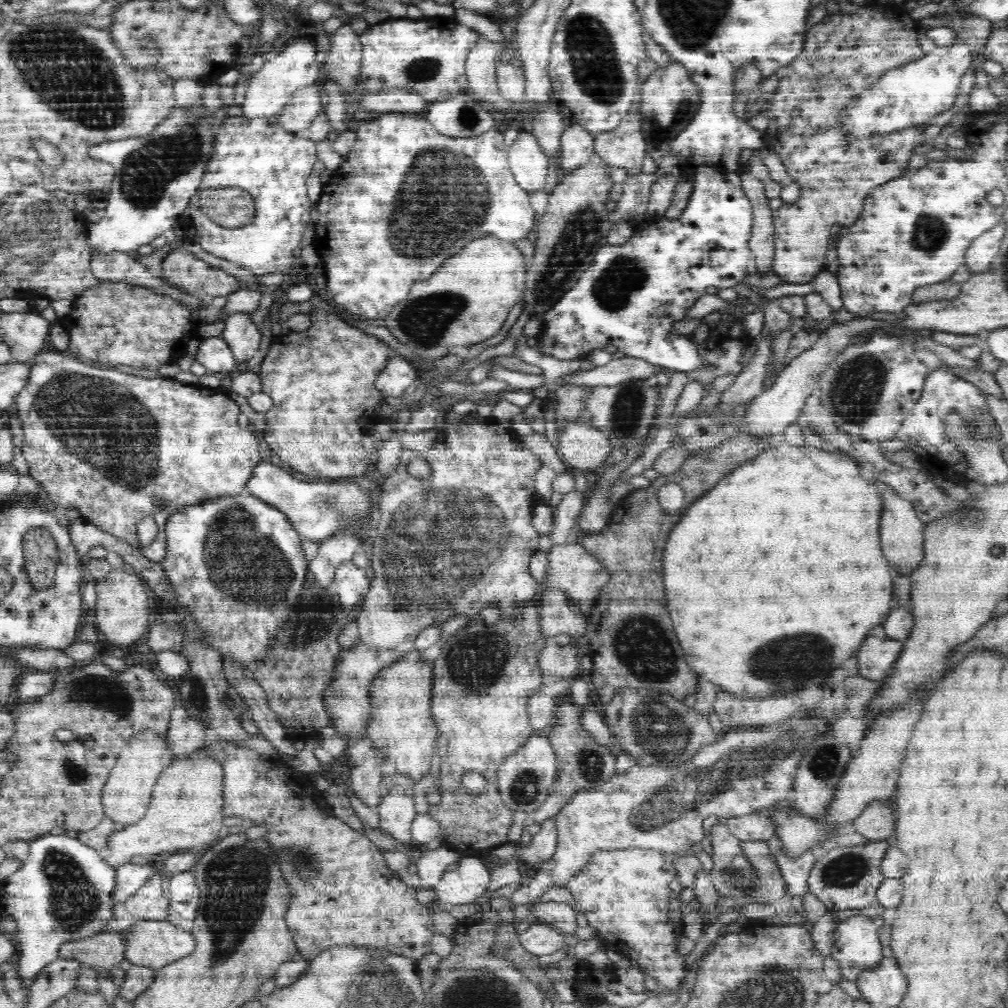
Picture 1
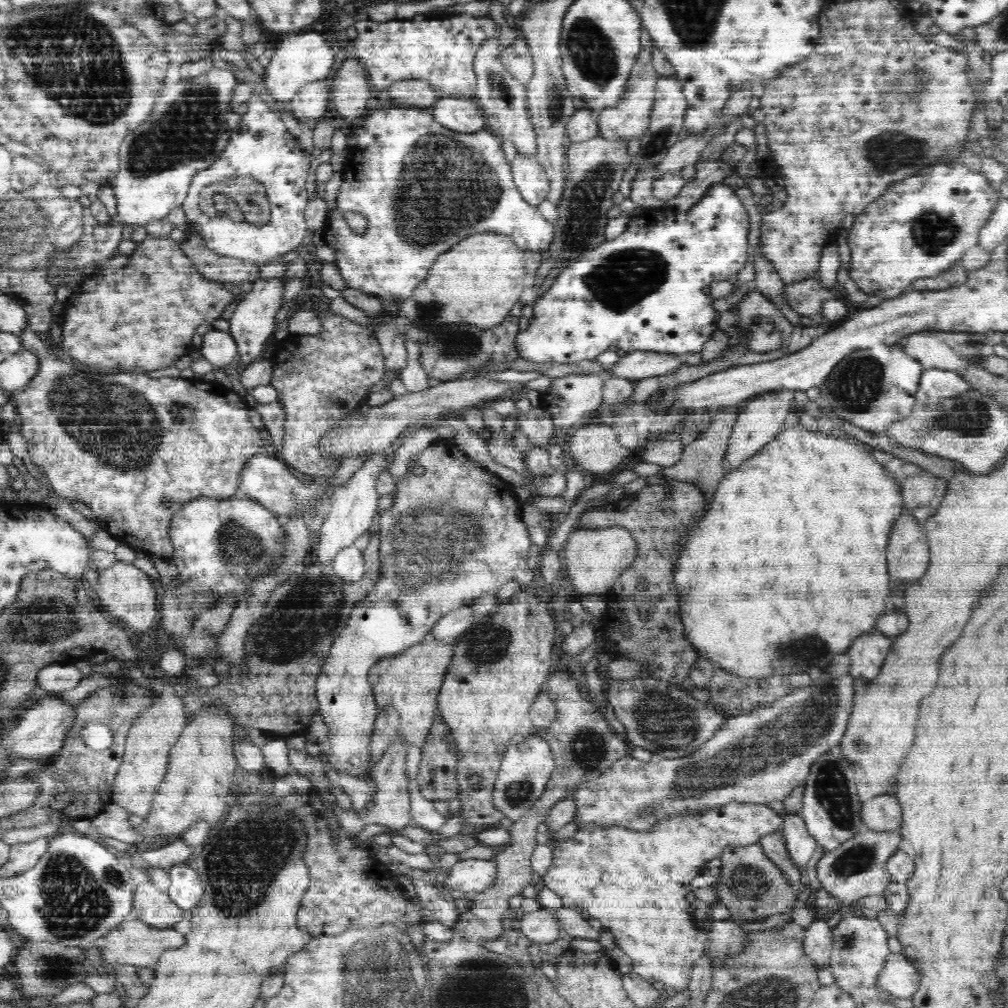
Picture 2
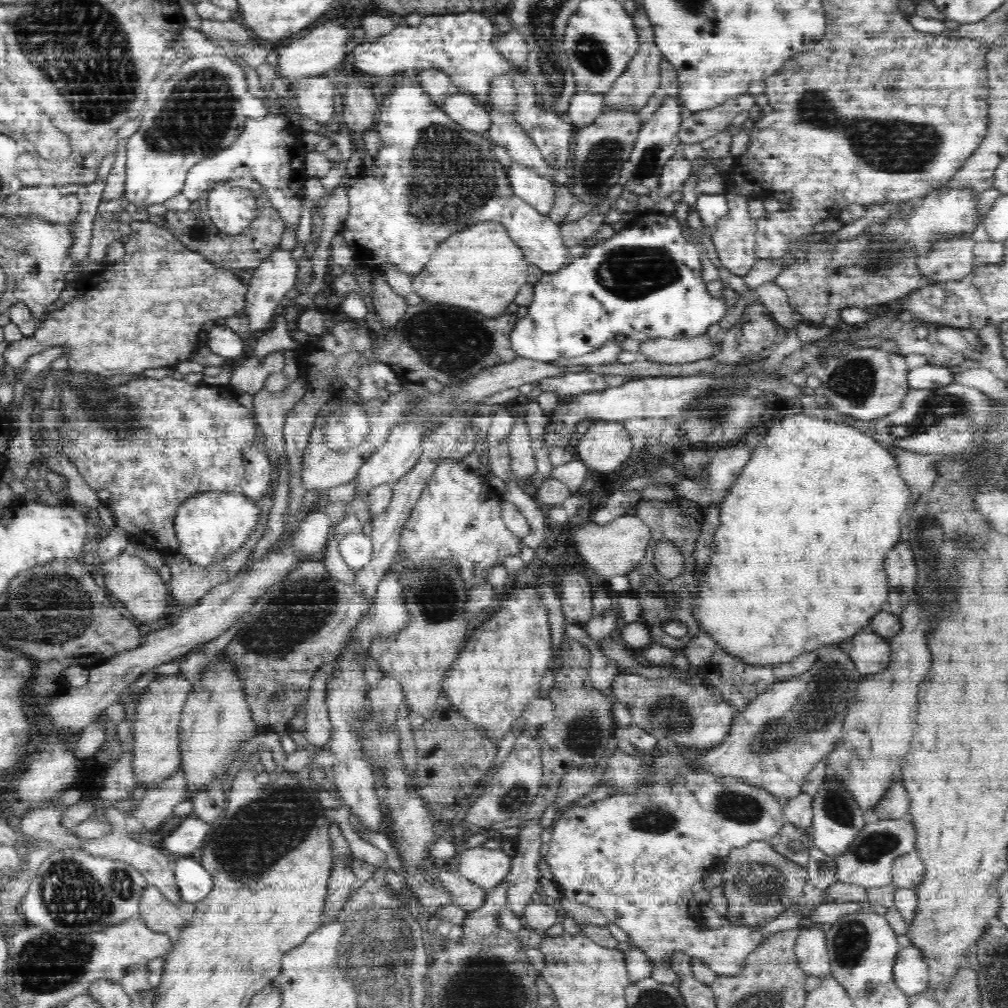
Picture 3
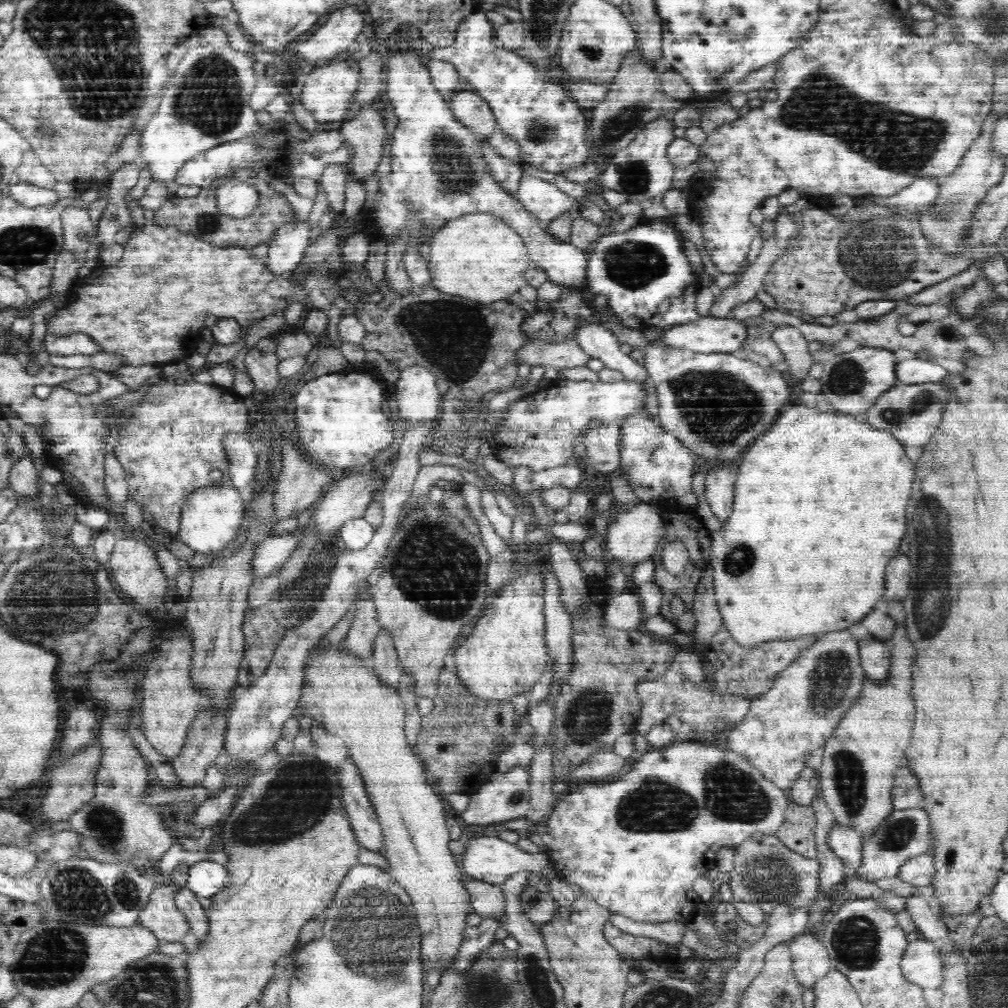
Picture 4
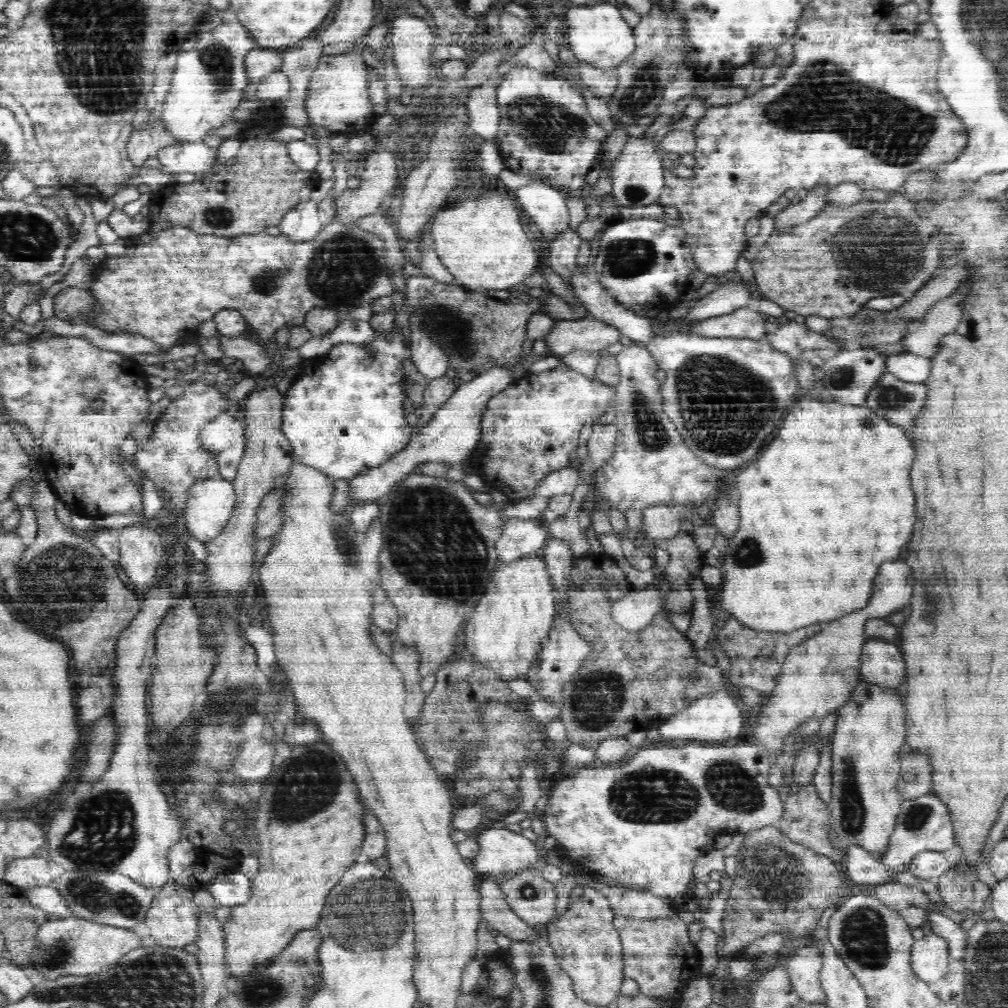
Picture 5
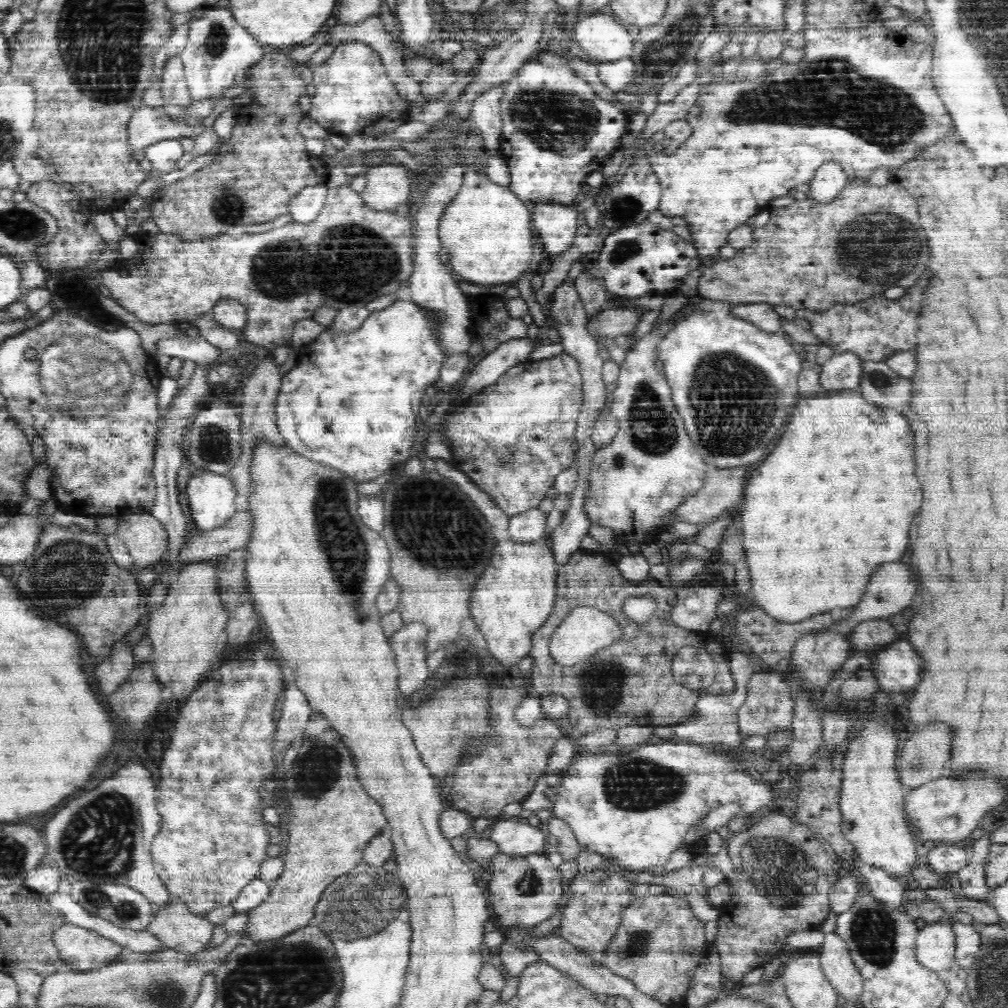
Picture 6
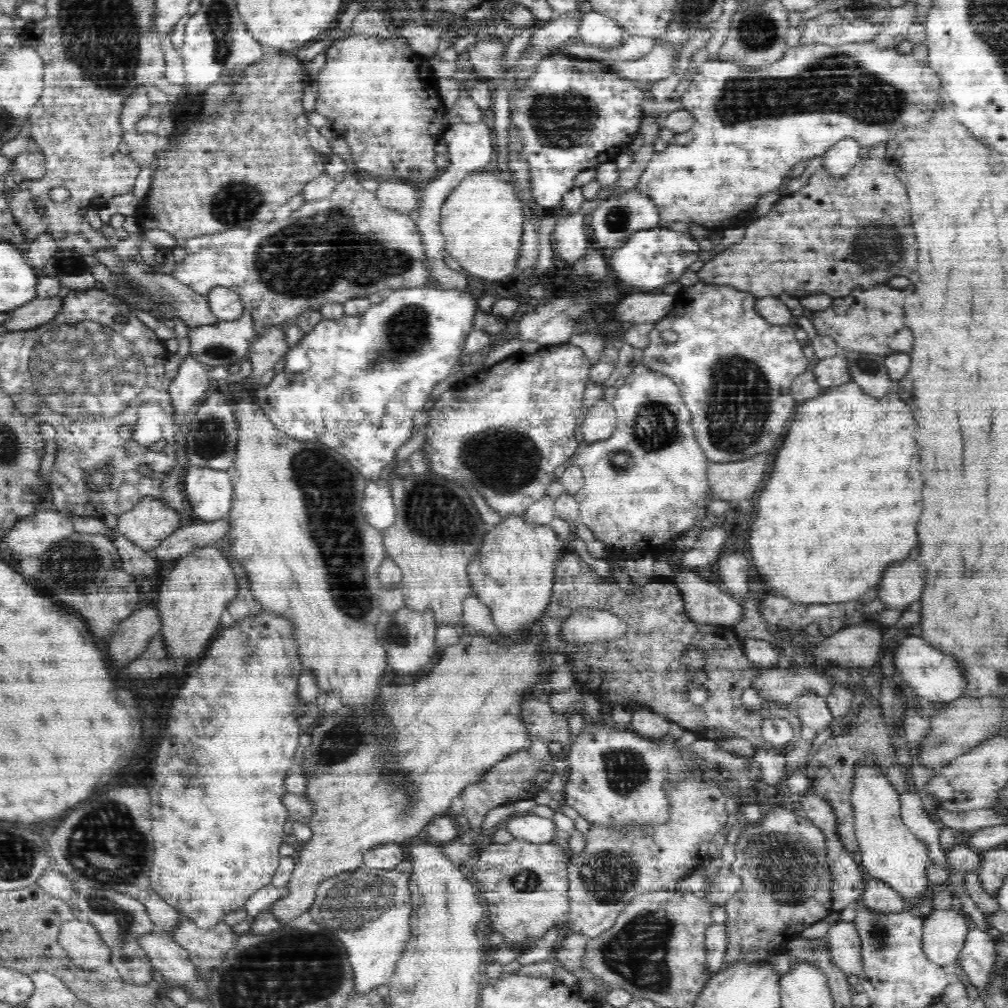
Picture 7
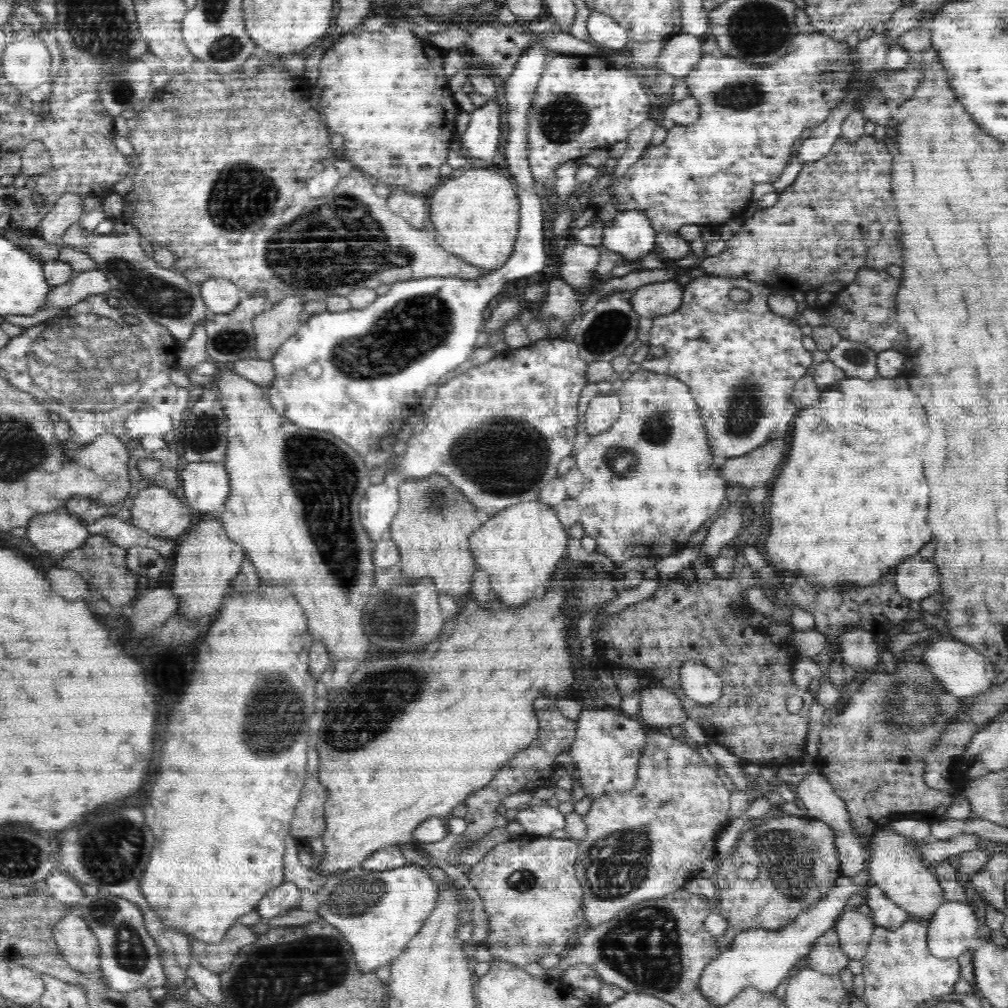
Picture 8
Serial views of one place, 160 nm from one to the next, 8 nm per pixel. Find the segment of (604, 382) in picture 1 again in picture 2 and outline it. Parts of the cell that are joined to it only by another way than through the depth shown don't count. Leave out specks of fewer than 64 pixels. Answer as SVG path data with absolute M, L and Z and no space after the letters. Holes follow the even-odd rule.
M634 350L620 357L616 364L608 367L609 377L626 380L653 379L657 376L674 372L684 363L684 356L665 352Z

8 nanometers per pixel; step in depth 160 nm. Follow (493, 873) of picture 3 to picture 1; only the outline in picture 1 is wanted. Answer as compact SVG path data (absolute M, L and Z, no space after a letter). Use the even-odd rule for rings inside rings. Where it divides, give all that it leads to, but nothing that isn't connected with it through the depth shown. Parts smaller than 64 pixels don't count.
M464 856L454 871L446 871L440 882L431 889L431 894L446 906L458 906L474 902L484 894L494 867L484 864L480 856Z

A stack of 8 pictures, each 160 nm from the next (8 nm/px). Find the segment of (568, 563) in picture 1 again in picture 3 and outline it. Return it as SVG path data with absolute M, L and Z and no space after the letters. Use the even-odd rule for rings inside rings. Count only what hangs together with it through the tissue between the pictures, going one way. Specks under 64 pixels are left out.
M624 514L605 525L589 522L578 527L574 535L574 548L586 572L597 578L600 583L606 583L615 576L625 576L640 564L651 536L649 526L637 516Z

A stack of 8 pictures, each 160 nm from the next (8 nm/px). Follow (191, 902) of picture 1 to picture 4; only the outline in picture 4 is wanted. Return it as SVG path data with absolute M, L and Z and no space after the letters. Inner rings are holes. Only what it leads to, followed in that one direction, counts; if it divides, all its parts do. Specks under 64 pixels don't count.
M200 861L189 866L184 888L191 890L196 896L210 898L228 886L229 880L226 876L226 870L222 864Z

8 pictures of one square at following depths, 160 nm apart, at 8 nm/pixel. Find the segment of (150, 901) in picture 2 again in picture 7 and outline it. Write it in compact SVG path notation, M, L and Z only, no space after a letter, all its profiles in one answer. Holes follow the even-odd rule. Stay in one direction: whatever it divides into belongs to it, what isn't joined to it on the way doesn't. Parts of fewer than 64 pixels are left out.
M181 916L176 925L177 928L170 933L172 940L187 950L187 955L190 957L192 964L204 973L222 964L226 953L237 944L239 936L232 931L232 926L226 925L224 922L218 923L213 929L202 929L190 919Z

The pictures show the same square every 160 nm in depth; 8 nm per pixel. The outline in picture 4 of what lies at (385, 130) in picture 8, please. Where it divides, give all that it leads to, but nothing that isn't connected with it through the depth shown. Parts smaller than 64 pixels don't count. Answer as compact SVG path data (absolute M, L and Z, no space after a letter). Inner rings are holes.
M348 58L346 62L316 68L305 76L304 88L302 88L302 93L298 97L302 106L312 113L318 124L340 122L344 118L348 104L354 96L354 90L360 82L360 69L359 64Z

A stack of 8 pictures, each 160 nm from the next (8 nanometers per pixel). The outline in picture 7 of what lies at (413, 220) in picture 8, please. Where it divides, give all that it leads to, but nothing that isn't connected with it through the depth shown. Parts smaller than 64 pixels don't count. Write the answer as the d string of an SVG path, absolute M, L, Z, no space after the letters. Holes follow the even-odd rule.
M383 179L379 180L379 184L375 194L382 206L407 215L416 213L420 205L420 192L416 194L416 187L412 186L412 183Z

